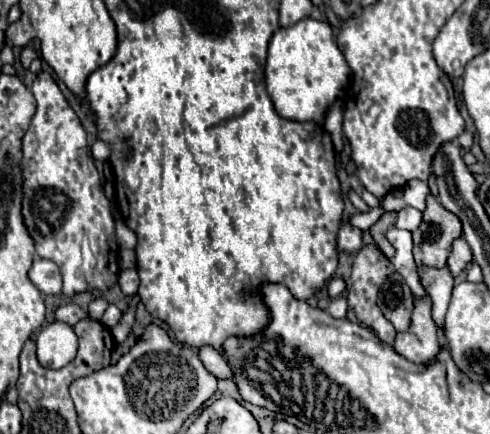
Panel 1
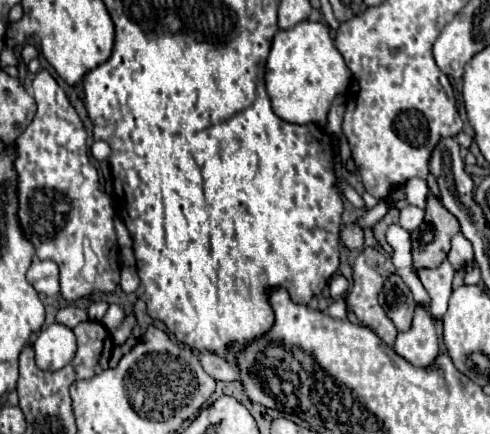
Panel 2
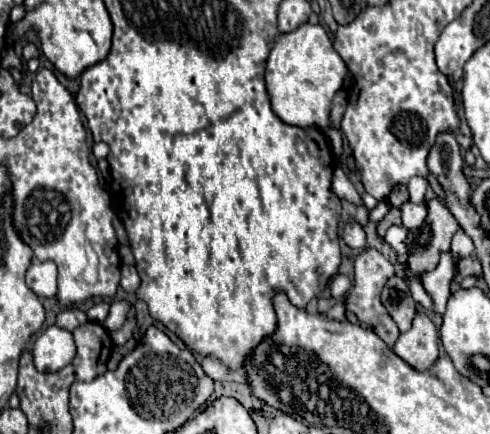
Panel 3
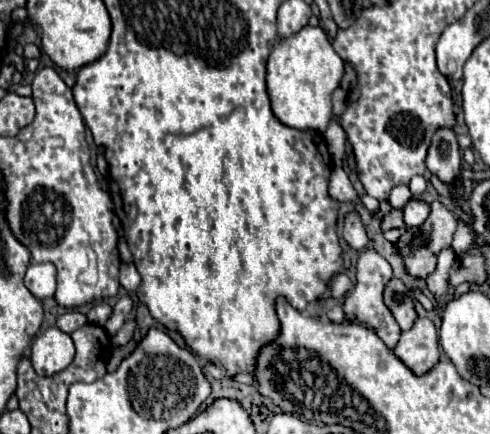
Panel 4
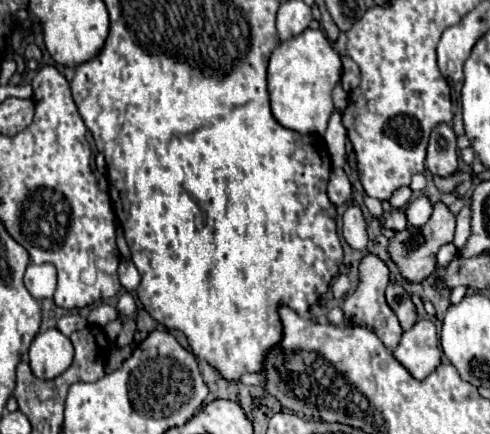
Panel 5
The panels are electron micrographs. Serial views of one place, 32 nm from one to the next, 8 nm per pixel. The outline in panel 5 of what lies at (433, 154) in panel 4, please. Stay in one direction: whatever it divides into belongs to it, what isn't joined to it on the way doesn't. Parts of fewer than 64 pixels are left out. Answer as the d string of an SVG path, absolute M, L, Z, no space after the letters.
M440 124L432 130L430 144L428 144L428 156L426 156L426 168L440 176L450 178L458 170L458 146L456 146L456 134L452 126Z

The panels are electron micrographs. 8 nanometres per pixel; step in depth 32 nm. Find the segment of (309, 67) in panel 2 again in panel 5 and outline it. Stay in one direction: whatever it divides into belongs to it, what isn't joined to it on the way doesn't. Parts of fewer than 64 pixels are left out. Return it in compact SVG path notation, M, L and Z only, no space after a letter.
M306 28L292 40L280 42L268 62L268 92L274 118L300 134L324 134L332 116L332 90L340 82L342 60L334 52L326 34L318 28Z

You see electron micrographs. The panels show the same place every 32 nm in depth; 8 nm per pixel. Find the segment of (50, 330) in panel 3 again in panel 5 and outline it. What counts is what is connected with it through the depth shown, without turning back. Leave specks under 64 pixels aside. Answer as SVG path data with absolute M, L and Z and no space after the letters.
M50 328L32 340L28 358L30 368L38 378L56 378L72 364L74 346L58 328Z

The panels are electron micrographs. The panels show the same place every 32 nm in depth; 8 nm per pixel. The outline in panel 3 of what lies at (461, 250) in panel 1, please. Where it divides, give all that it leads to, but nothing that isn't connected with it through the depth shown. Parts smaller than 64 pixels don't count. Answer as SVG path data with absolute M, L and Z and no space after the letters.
M458 230L458 234L454 234L454 242L452 242L452 252L450 254L452 254L454 264L458 264L458 260L468 258L468 256L474 254L474 244L462 230Z

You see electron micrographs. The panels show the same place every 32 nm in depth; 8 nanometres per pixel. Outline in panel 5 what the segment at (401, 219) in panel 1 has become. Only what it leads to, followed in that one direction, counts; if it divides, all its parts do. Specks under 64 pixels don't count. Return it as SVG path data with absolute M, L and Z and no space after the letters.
M416 196L410 200L408 208L406 208L406 222L410 226L422 226L428 222L432 214L432 204L426 196Z

